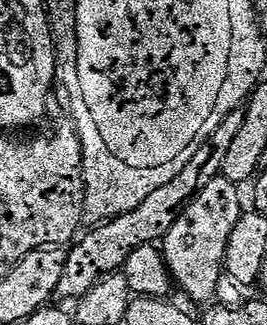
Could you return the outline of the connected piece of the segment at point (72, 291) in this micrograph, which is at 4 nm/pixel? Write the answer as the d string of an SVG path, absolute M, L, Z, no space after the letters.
M245 108L234 109L222 120L220 127L212 131L210 138L196 151L196 155L192 155L188 167L184 167L184 171L180 171L180 175L172 179L172 183L164 183L164 187L152 191L152 195L148 195L148 199L144 199L144 203L140 203L136 211L128 211L116 219L103 221L102 224L93 226L89 230L91 233L83 232L69 246L57 296L71 297L71 299L83 297L85 293L92 291L92 287L96 287L96 283L103 277L119 272L125 266L128 255L136 251L136 247L161 242L162 238L168 235L168 231L172 231L172 223L176 223L176 219L184 215L192 199L196 199L196 195L200 195L200 191L204 191L204 187L208 187L212 179L220 176L224 159L233 151L236 135L244 131L245 122Z

